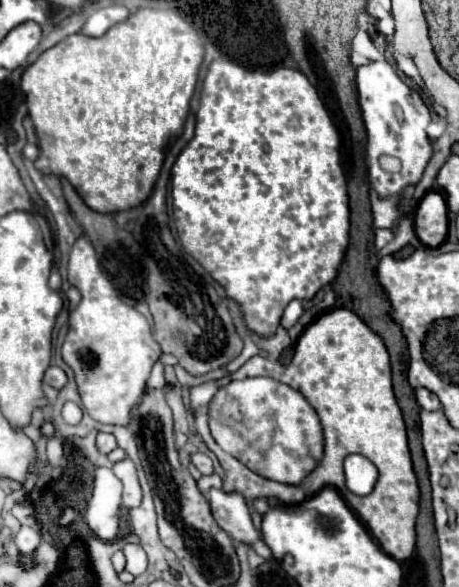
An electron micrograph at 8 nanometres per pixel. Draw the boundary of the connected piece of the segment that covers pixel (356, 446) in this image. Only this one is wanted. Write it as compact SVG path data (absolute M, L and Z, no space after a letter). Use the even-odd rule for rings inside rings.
M333 308L329 312L323 312L311 326L305 328L293 348L293 358L289 364L281 364L263 356L253 356L233 374L233 378L249 376L277 378L283 384L299 390L309 400L323 424L325 456L319 466L301 482L301 486L285 486L267 478L259 478L237 458L223 452L215 444L207 424L207 404L197 400L195 388L191 388L195 430L225 470L223 490L243 494L245 502L273 496L285 504L299 504L305 502L309 496L315 496L323 488L333 488L339 492L341 498L345 498L349 508L357 512L373 538L389 556L393 556L395 560L407 560L415 550L419 488L411 464L403 415L393 392L390 356L383 340L375 332L371 332L371 328L355 312L347 308ZM351 452L363 454L379 470L377 484L367 496L345 492L343 460Z

